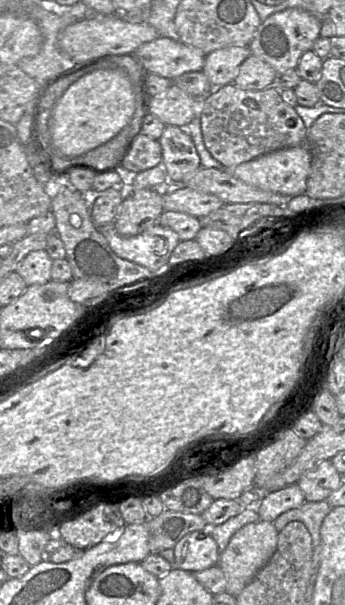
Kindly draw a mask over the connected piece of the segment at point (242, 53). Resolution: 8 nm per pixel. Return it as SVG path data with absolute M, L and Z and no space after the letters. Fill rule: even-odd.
M231 46L207 54L202 72L213 87L233 83L240 65L251 55L248 46Z

